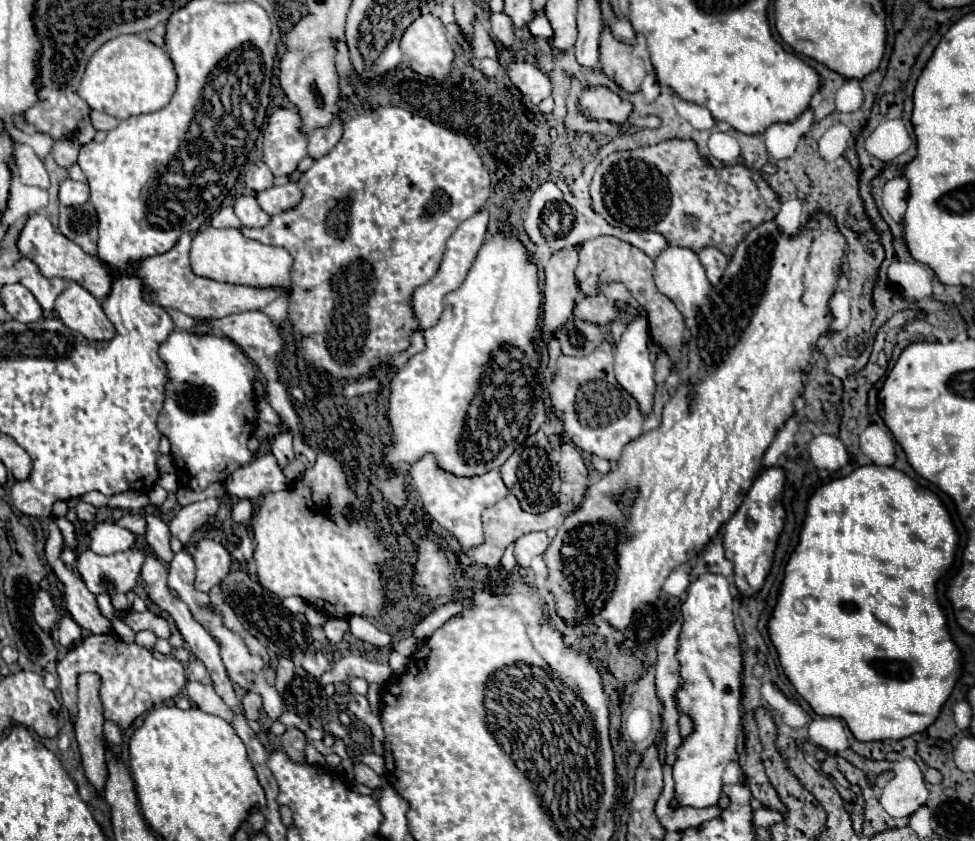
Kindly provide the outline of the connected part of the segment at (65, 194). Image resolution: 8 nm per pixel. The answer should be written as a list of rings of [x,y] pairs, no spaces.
[[[67,178],[65,182],[61,182],[59,200],[63,206],[81,206],[89,200],[89,186],[85,182],[75,182]]]

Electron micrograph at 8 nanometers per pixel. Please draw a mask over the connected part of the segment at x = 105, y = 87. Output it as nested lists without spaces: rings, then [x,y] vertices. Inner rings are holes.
[[[139,34],[117,36],[105,42],[89,60],[79,86],[79,96],[91,110],[105,112],[117,120],[151,114],[165,108],[177,90],[177,74],[167,52]]]

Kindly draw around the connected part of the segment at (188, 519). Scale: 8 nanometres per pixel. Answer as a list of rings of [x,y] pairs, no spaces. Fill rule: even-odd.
[[[225,492],[223,496],[217,496],[217,498],[207,498],[203,502],[195,502],[195,504],[189,504],[189,506],[183,506],[179,508],[177,516],[173,518],[173,522],[169,524],[171,526],[171,534],[175,538],[179,538],[183,544],[189,542],[191,534],[195,530],[199,530],[203,524],[207,524],[207,520],[211,516],[215,516],[219,512],[221,506],[231,506],[233,500],[231,496]]]

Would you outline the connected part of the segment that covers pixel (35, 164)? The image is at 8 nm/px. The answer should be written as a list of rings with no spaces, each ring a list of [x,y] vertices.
[[[17,142],[15,144],[15,168],[19,172],[19,180],[23,184],[29,184],[29,186],[39,186],[43,190],[49,188],[49,174],[43,166],[43,162],[35,156],[35,152],[23,144],[23,142]]]

